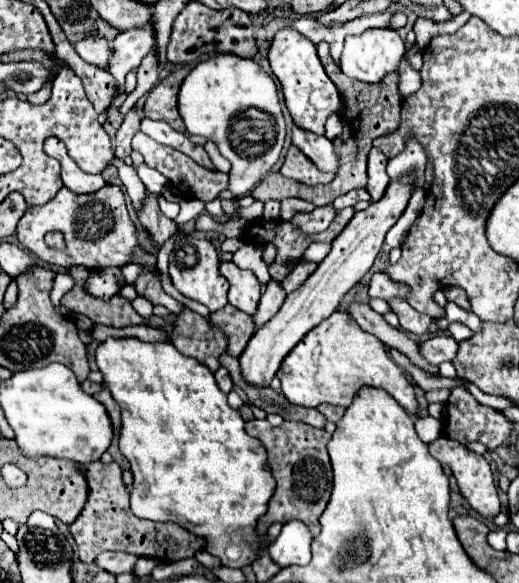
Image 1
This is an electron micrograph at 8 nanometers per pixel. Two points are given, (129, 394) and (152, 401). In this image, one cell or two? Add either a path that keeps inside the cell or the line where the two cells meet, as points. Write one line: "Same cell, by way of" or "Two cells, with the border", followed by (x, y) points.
Same cell, by way of (140, 396)

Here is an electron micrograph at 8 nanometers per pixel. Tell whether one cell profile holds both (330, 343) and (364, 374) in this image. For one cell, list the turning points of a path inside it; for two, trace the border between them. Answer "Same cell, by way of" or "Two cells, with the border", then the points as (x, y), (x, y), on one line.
Same cell, by way of (358, 373)

